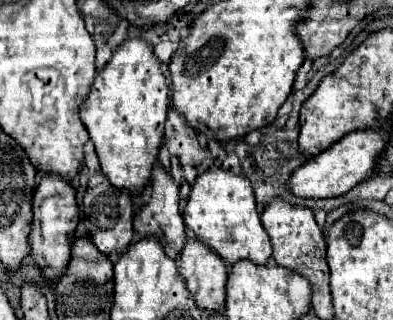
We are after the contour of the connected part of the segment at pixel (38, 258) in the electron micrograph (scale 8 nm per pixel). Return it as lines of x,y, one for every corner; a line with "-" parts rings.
40,176
40,186
36,190
34,202
34,222
30,232
32,246
32,264
42,270
42,276
50,282
58,280
62,272
66,272
66,264
70,262
70,248
74,244
74,232
78,226
78,204
74,196
74,188
62,180
60,176

